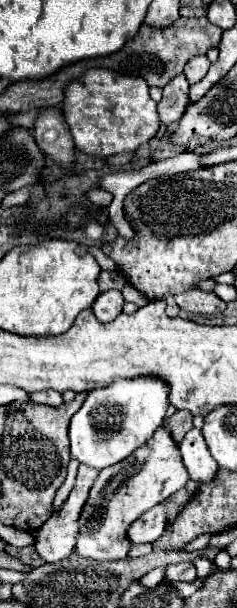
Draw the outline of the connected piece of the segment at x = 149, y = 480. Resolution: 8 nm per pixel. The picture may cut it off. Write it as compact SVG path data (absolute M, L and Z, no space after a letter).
M160 426L154 436L138 448L132 456L122 460L120 464L114 464L110 468L104 468L98 474L98 480L94 480L94 486L90 490L90 496L82 508L82 514L78 518L80 530L76 536L76 552L82 558L88 560L122 560L128 556L132 544L126 536L130 524L138 520L146 510L154 508L158 502L164 502L186 486L188 472L182 464L180 450L176 442L172 440L170 432Z

